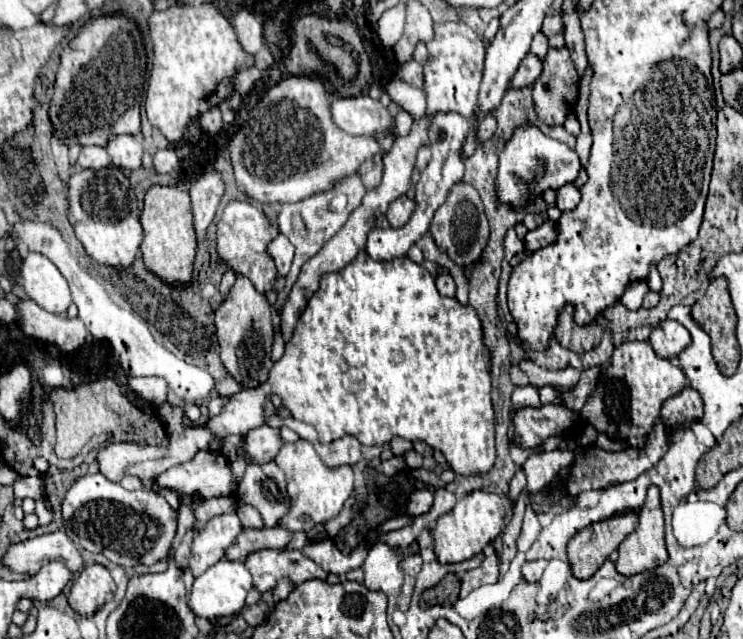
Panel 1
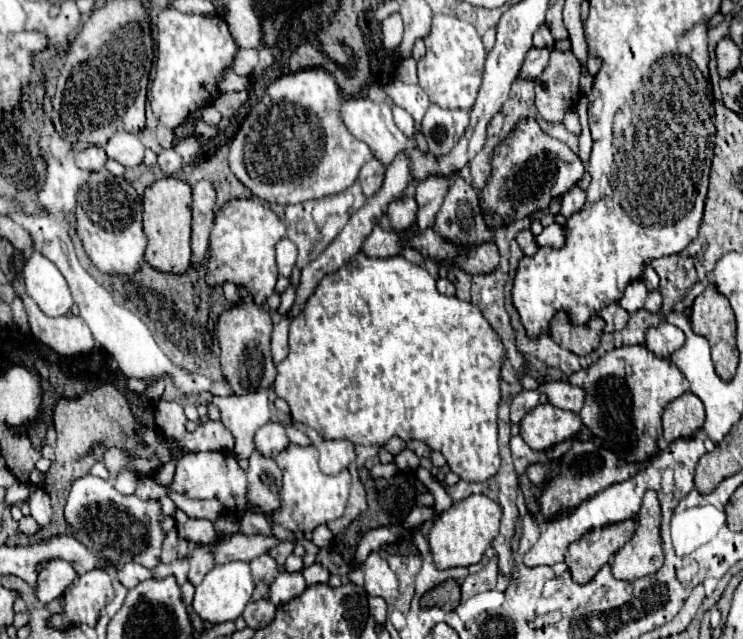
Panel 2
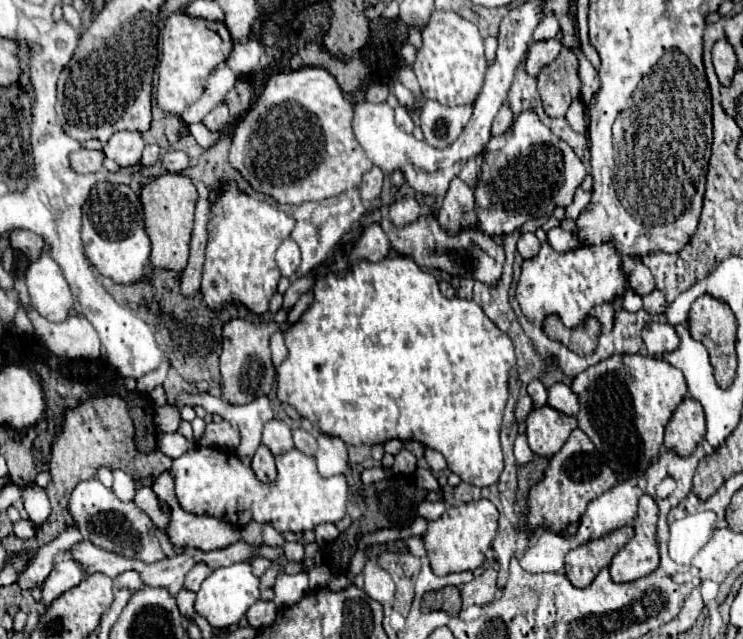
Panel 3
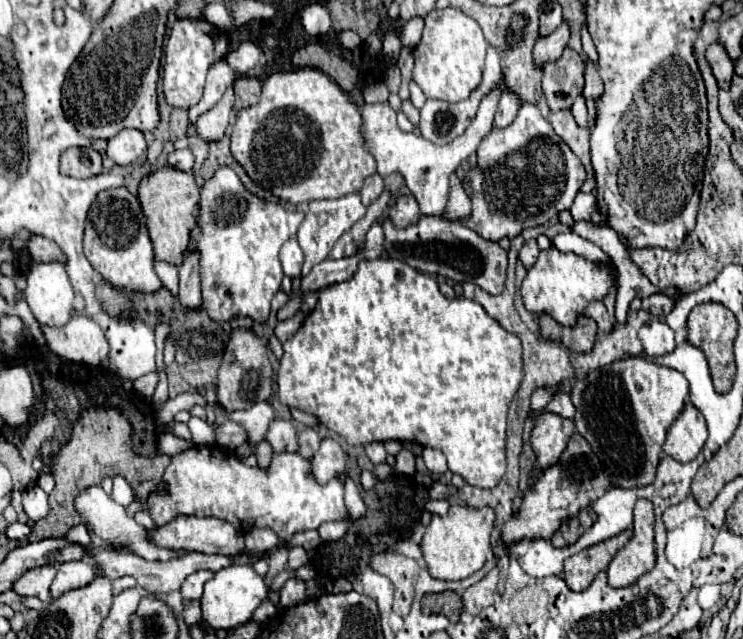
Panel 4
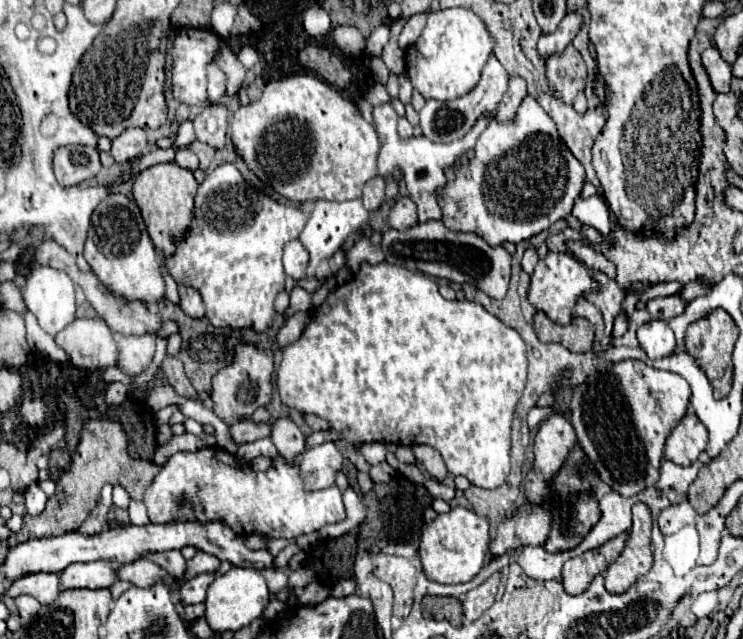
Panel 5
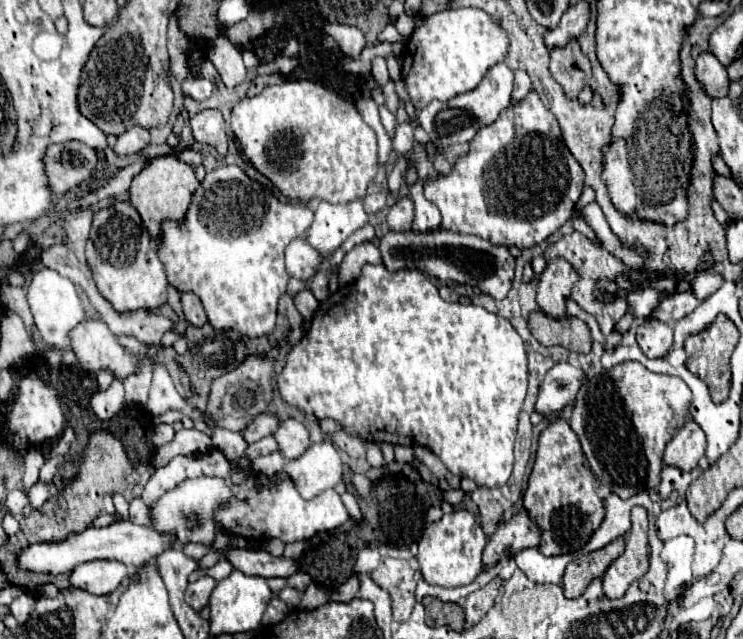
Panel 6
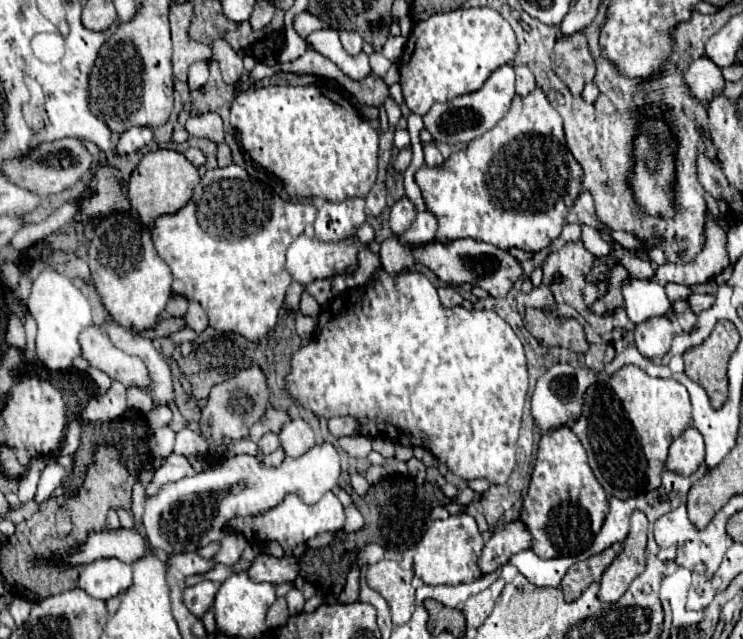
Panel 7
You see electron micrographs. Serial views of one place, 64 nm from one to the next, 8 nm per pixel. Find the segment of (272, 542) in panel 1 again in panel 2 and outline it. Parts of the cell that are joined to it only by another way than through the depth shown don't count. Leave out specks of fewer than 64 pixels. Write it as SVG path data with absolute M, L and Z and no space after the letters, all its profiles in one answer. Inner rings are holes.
M238 532L230 540L226 540L220 548L216 548L214 560L216 560L216 564L226 564L226 562L235 560L249 563L250 560L272 550L276 544L280 544L280 540L274 534L270 534L270 536L260 536L260 534L246 536L246 534Z

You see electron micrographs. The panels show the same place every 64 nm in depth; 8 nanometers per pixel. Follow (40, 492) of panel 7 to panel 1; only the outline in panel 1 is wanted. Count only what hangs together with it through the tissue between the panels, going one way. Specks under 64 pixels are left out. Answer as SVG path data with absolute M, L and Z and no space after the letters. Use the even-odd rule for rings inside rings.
M46 498L36 500L36 510L34 510L34 512L36 512L38 518L40 518L40 526L46 526L46 524L52 522L52 508L50 508L50 504L48 504Z

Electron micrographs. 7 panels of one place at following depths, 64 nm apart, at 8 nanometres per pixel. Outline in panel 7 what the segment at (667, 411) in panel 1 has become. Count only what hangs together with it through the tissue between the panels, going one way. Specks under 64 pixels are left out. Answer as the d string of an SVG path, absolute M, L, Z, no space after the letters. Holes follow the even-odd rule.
M688 426L672 444L666 458L666 468L682 476L690 476L704 462L704 440L702 434Z

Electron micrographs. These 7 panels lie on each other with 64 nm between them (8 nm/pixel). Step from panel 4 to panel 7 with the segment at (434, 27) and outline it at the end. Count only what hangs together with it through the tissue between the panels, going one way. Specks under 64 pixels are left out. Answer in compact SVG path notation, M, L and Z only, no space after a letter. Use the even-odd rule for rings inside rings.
M458 8L432 14L414 26L400 60L400 84L408 108L420 116L434 102L448 102L456 96L476 92L484 80L516 56L516 36L510 24L492 8Z

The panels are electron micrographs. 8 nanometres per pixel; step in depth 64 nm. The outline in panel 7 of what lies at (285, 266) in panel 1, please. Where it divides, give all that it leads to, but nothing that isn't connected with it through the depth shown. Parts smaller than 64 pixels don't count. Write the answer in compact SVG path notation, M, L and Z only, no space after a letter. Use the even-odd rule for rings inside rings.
M302 234L288 246L286 268L296 282L300 282L302 286L308 286L310 282L314 282L318 278L328 278L328 276L342 274L342 272L348 272L348 274L354 272L356 270L356 254L362 248L364 248L364 244L360 244L354 236L350 236L348 240L340 240L340 244L320 244L314 236Z

